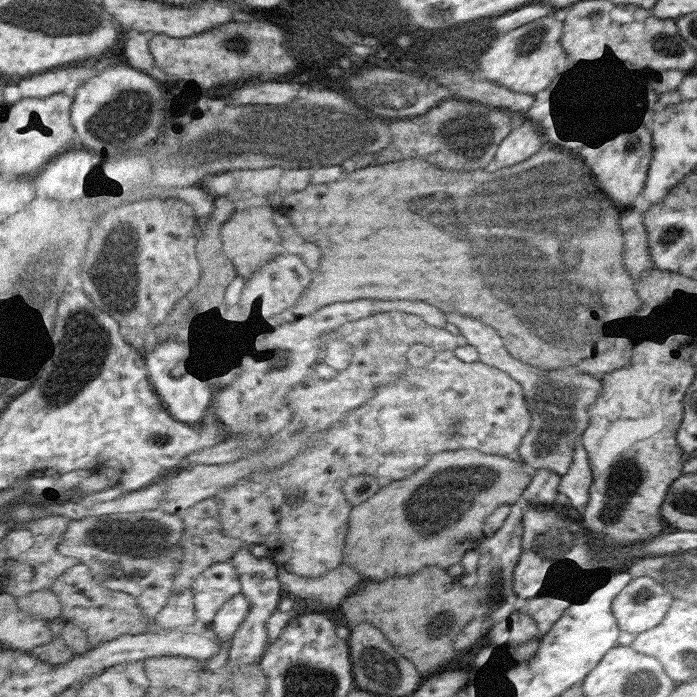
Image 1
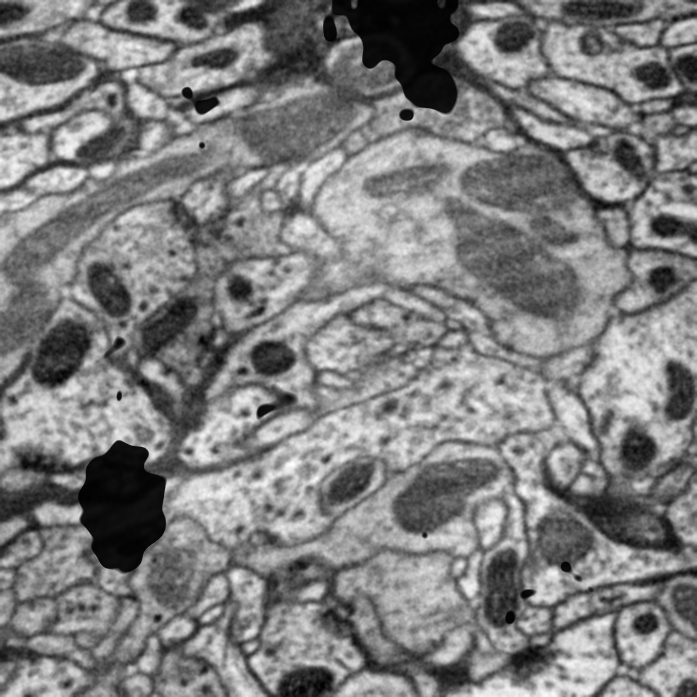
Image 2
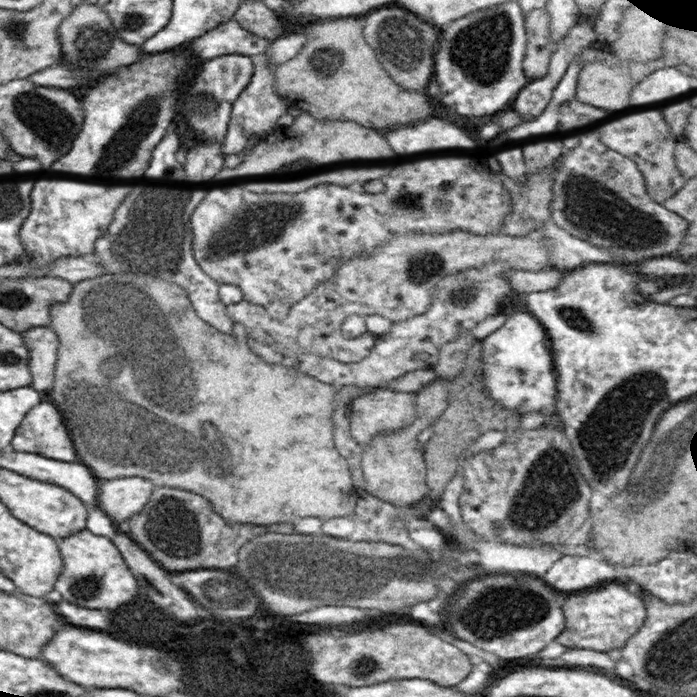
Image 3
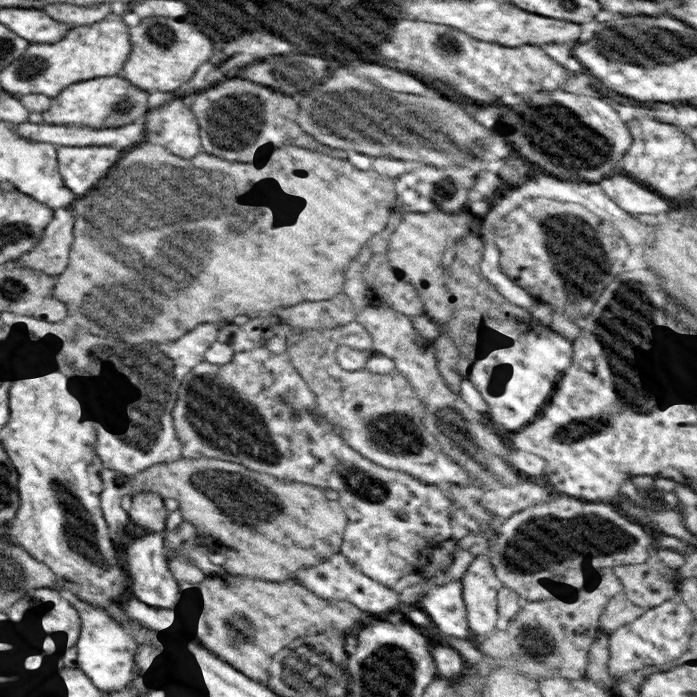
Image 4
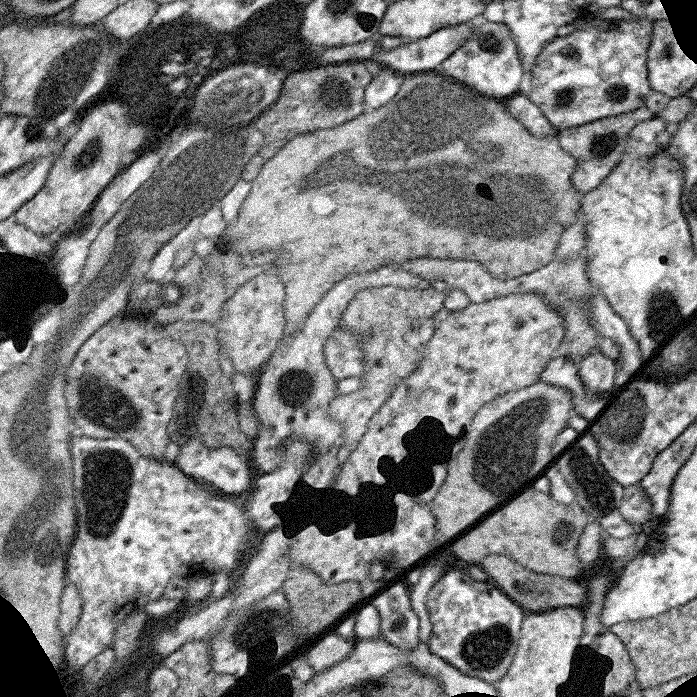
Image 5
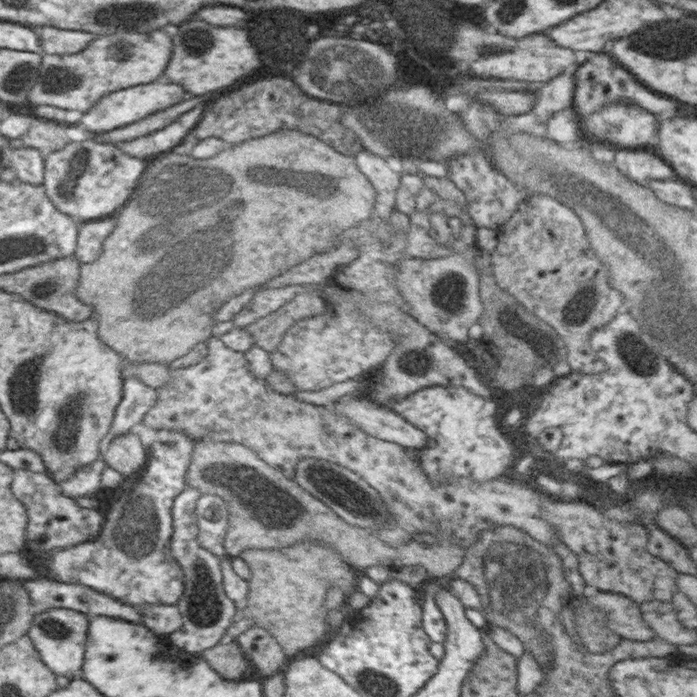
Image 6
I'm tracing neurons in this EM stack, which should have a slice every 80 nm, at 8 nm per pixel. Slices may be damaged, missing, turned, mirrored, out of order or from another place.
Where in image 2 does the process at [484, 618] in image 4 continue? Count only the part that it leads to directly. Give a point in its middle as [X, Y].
[218, 591]

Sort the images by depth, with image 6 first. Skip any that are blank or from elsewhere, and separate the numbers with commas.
6, 2, 5, 1, 3, 4

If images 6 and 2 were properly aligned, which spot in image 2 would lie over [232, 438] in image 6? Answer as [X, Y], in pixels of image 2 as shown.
[454, 435]

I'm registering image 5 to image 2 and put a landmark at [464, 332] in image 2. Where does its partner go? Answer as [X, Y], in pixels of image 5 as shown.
[457, 289]

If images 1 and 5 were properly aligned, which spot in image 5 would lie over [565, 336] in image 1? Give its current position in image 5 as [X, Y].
[538, 223]

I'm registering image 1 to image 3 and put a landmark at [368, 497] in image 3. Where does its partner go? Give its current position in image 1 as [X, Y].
[274, 209]

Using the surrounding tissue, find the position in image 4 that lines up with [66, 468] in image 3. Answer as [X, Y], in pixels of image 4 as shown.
[116, 142]

